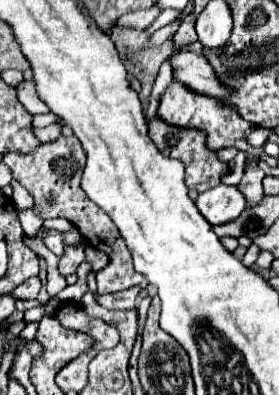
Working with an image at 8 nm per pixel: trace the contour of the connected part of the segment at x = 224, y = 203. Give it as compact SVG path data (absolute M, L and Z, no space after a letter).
M219 184L203 194L197 196L195 206L199 206L199 212L207 218L209 224L225 224L235 220L247 206L245 196L239 194L237 186Z

